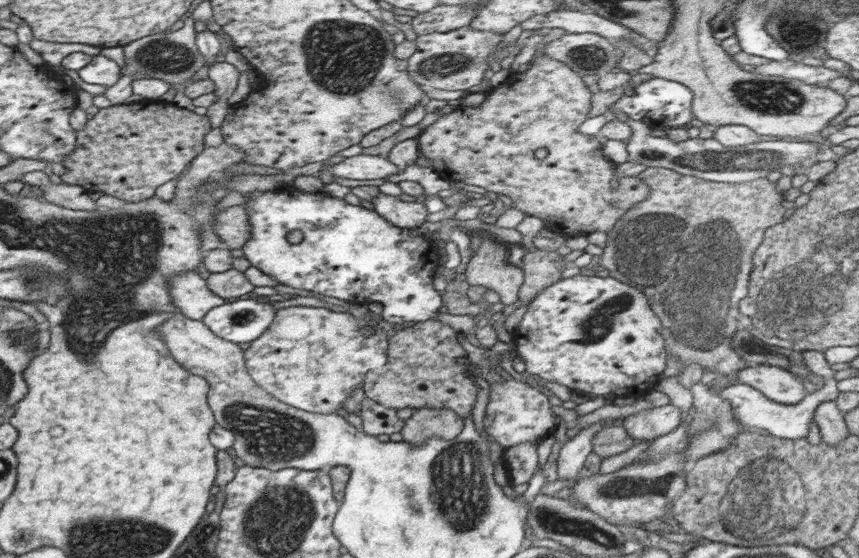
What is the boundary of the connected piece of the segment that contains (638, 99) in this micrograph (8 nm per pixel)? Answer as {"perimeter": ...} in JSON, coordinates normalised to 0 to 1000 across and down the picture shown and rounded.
{"perimeter":[[[760,138],[739,154],[738,168],[733,172],[726,168],[714,190],[710,190],[710,195],[704,204],[680,217],[679,222],[675,222],[672,240],[685,246],[695,244],[697,233],[705,219],[712,219],[712,215],[717,215],[722,210],[733,210],[733,213],[745,217],[758,229],[792,229],[801,220],[809,219],[808,204],[804,195],[807,172],[807,165],[795,151],[782,143]]]}

